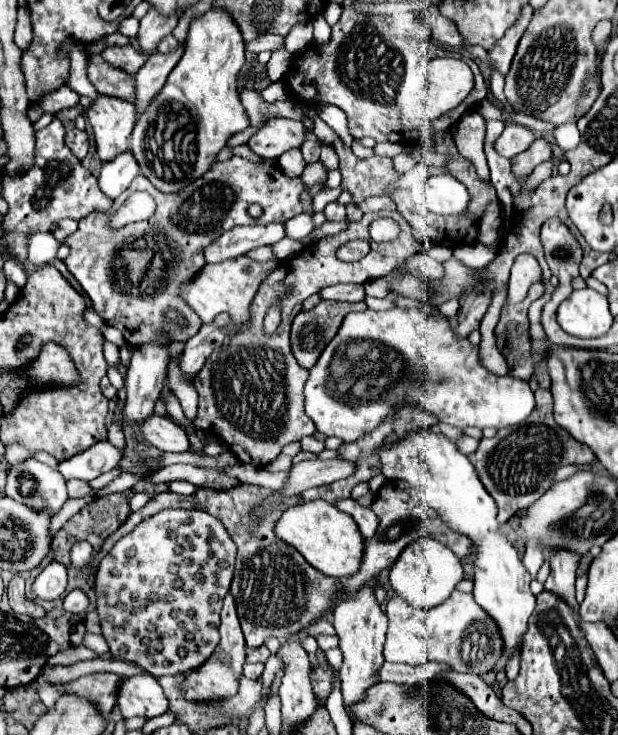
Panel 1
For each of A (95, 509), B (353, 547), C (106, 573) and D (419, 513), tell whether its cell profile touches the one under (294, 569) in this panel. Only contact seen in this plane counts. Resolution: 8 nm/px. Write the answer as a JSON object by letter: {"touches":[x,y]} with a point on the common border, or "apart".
{"A":{"touches":[114,531]},"B":{"touches":[297,549]},"C":{"touches":[183,508]},"D":{"touches":[341,585]}}

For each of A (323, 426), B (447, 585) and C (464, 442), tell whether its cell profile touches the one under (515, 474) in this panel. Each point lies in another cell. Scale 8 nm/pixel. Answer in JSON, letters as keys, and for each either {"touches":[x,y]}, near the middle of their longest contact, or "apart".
{"A":{"touches":[525,418]},"B":"apart","C":{"touches":[475,450]}}

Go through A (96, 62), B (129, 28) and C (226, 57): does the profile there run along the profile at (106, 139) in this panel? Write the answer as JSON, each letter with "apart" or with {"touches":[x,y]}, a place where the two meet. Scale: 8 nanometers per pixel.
{"A":{"touches":[118,98]},"B":"apart","C":{"touches":[131,132]}}

